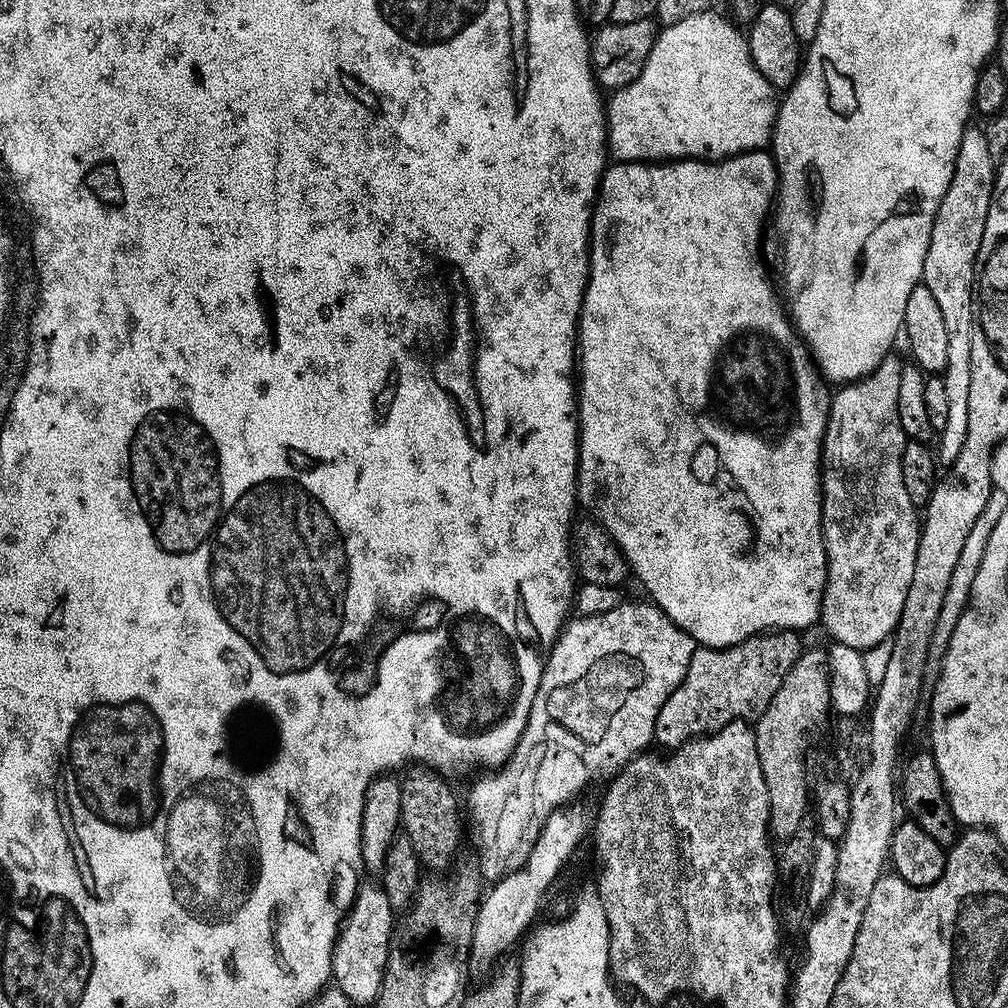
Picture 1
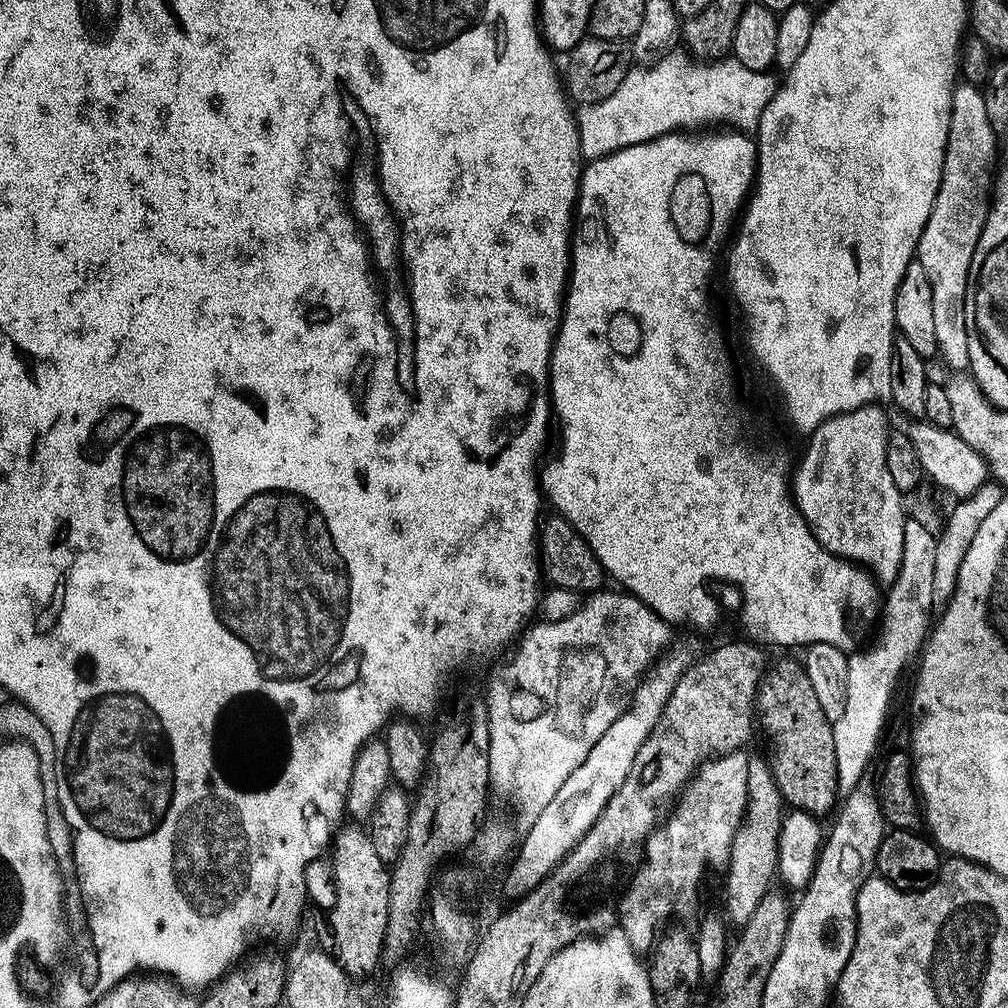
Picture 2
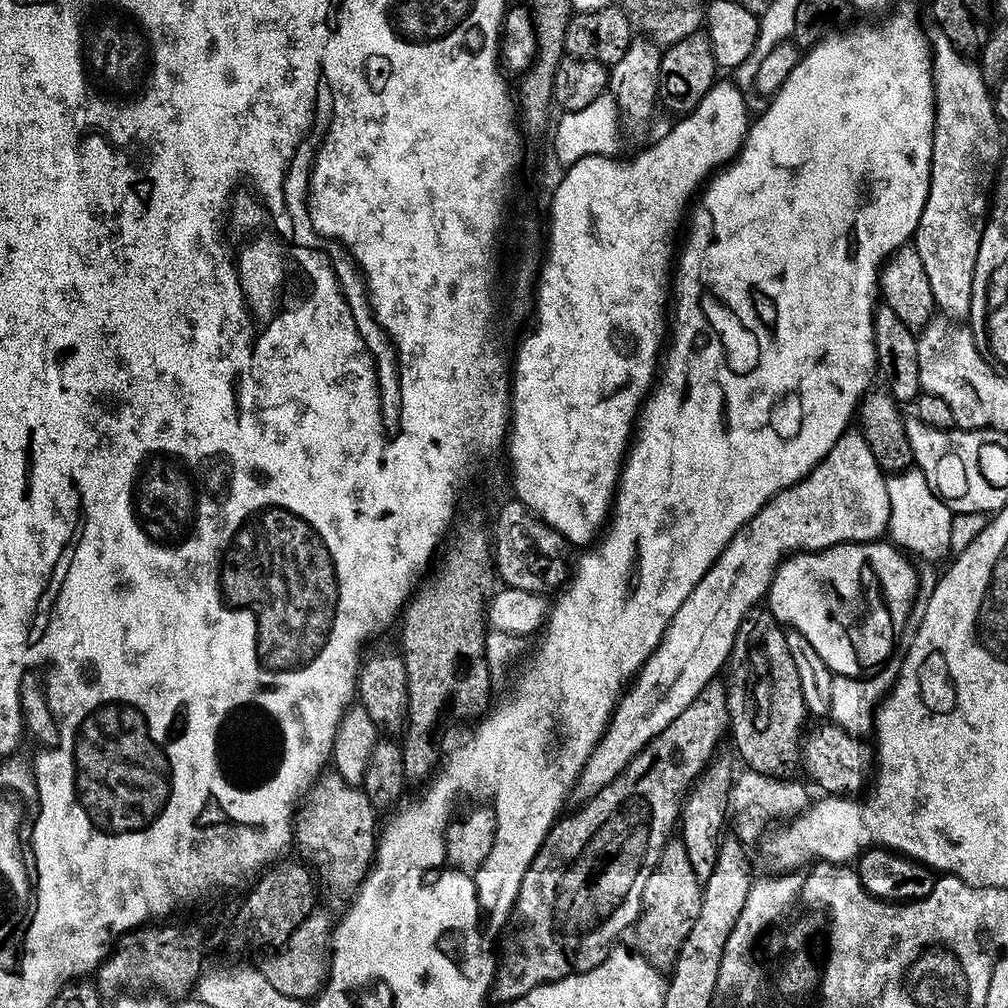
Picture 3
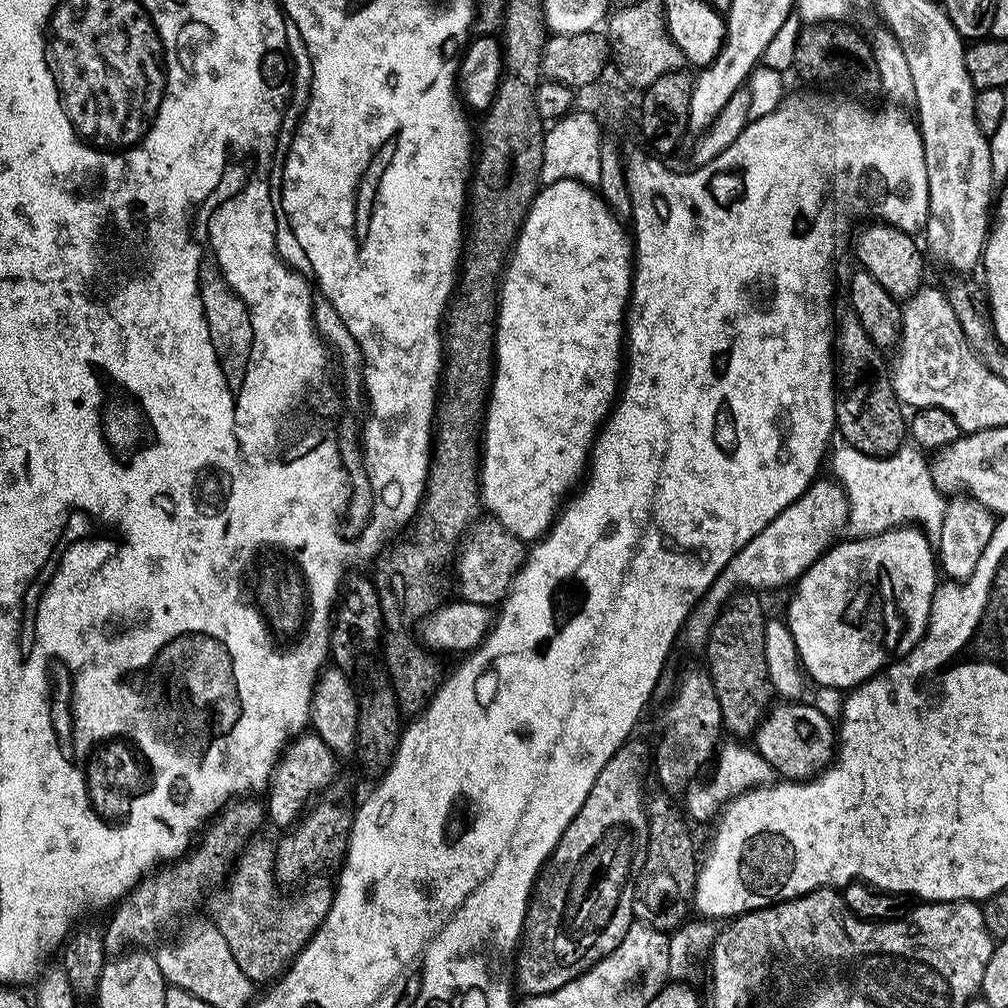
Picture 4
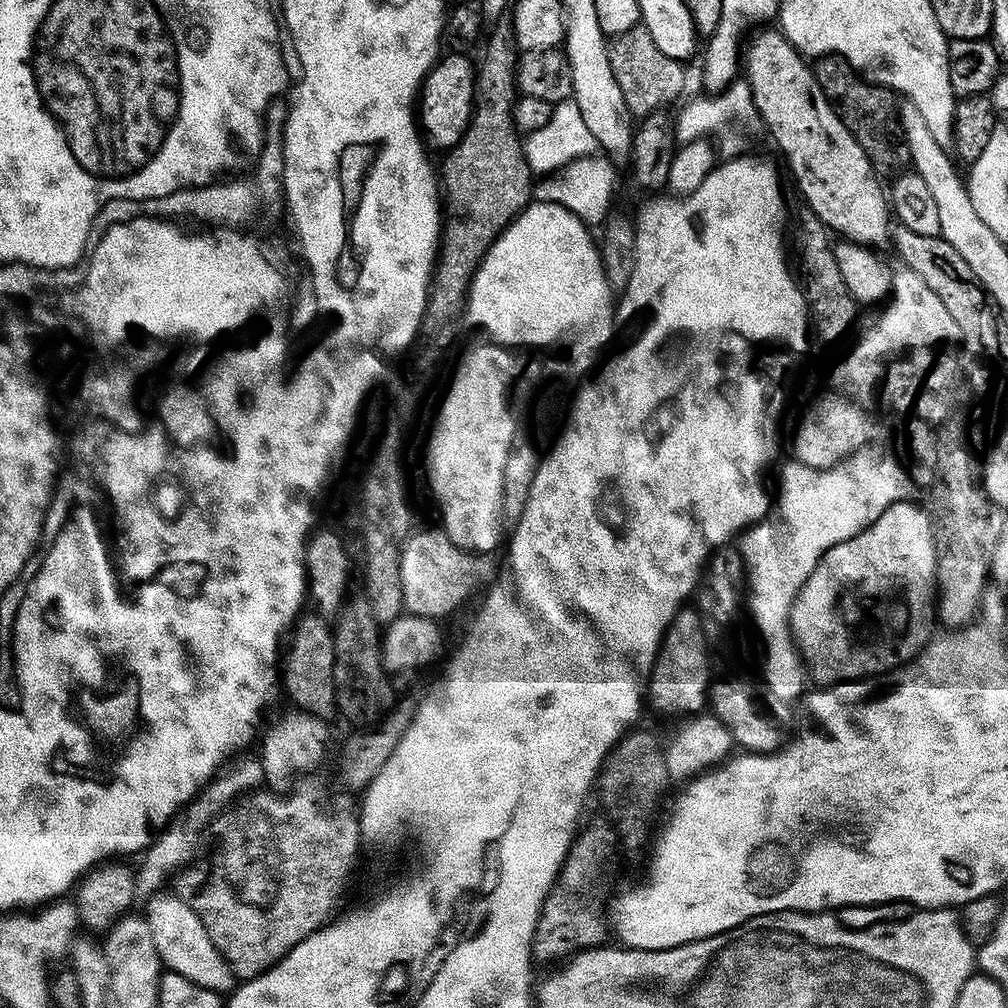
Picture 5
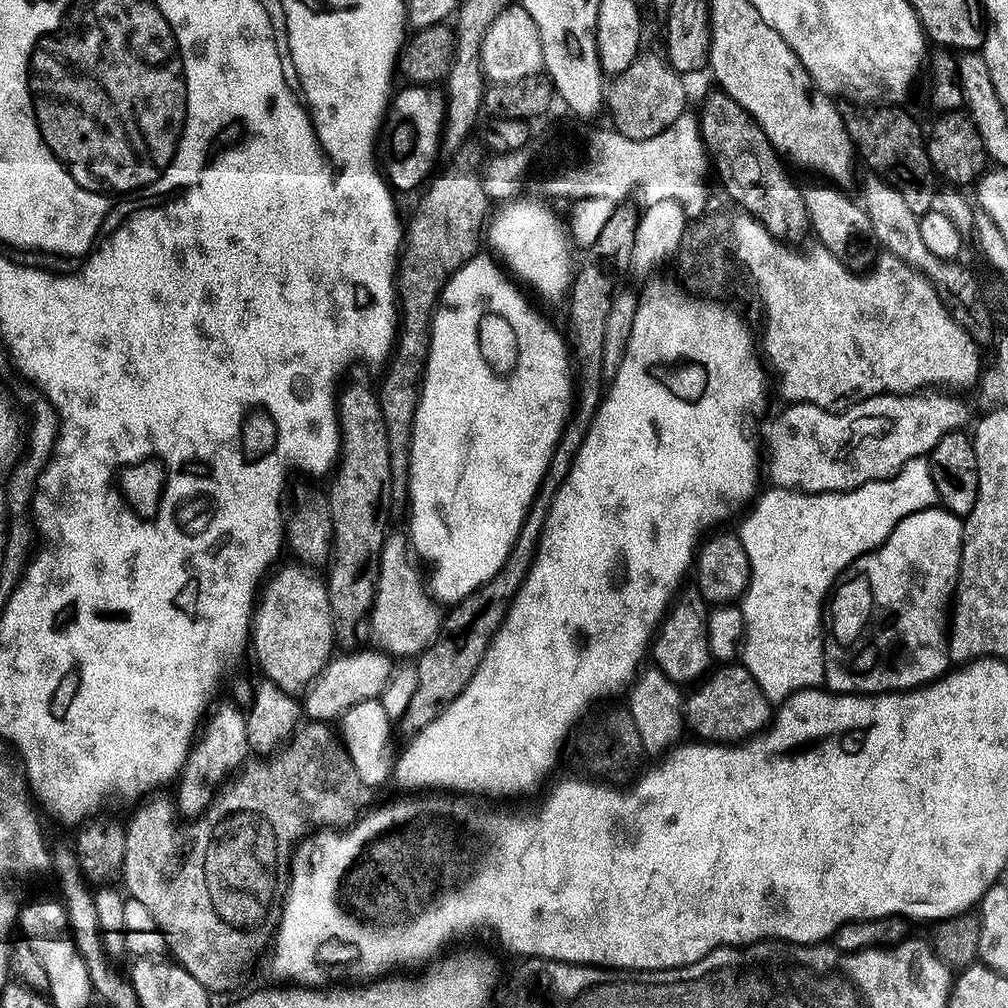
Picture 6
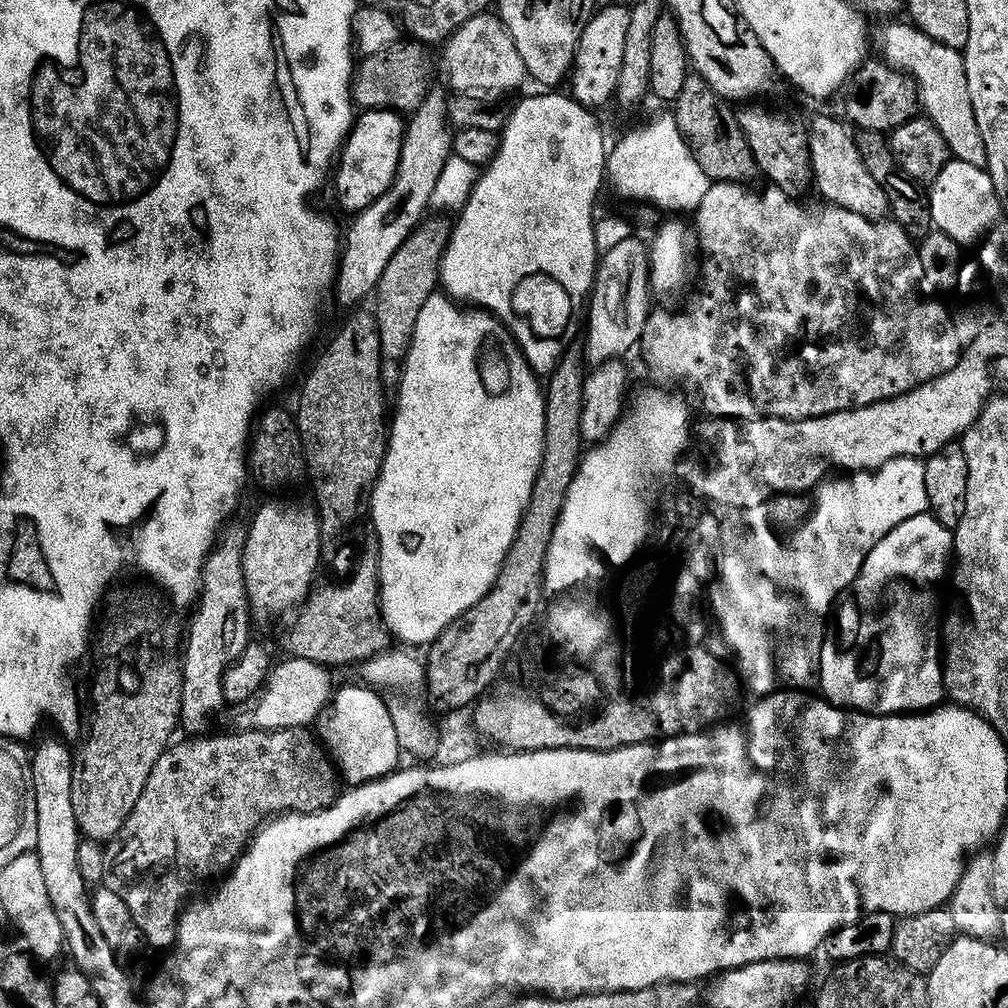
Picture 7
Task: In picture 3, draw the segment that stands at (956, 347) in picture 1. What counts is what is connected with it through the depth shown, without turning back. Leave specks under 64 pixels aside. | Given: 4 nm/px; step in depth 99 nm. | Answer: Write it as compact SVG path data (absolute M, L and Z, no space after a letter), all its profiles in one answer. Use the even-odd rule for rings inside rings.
M936 34L931 37L930 53L932 55L932 89L936 95L936 130L932 135L932 177L930 178L930 186L928 187L926 206L922 210L922 218L920 219L919 226L916 228L914 246L918 250L918 254L922 254L922 266L926 266L926 278L930 278L930 290L934 290L934 302L936 303L937 309L949 318L964 318L972 310L974 266L978 262L978 246L982 242L984 226L988 223L990 197L994 191L994 185L998 175L998 165L1002 159L1002 153L1000 153L1000 127L1002 127L1002 121L996 116L993 108L993 97L990 95L989 85L985 84L983 74L980 72L979 67L973 61L971 64L968 61L971 59L965 53L957 50L941 34Z

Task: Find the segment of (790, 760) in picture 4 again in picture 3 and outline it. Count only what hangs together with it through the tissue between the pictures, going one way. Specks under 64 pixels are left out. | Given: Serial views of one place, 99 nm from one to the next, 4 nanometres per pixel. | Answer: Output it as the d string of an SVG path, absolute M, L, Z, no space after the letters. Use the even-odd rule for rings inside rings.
M820 722L812 733L809 731L802 740L802 768L808 771L808 776L821 788L824 794L860 794L869 787L874 776L874 752L868 748L863 739L854 736L833 722Z

